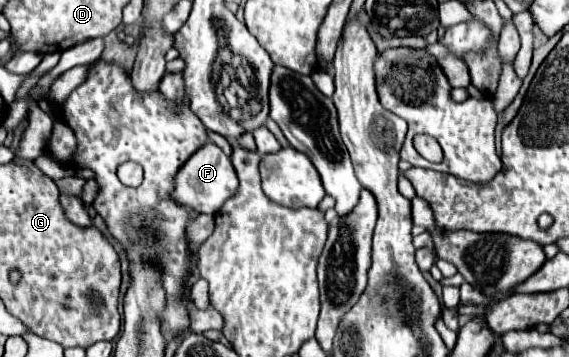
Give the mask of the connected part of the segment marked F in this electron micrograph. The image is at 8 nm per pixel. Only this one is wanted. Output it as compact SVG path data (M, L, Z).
M209 141L197 153L193 153L191 159L177 173L173 197L177 199L177 203L187 205L197 213L217 213L235 191L237 191L237 173L233 169L231 159L215 143Z

